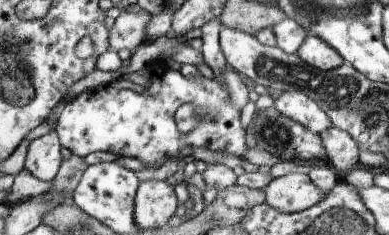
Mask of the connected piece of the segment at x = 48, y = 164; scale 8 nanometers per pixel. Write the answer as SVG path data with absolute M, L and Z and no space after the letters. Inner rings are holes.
M52 132L34 139L27 150L24 168L41 181L54 180L61 165L61 145L57 133Z

